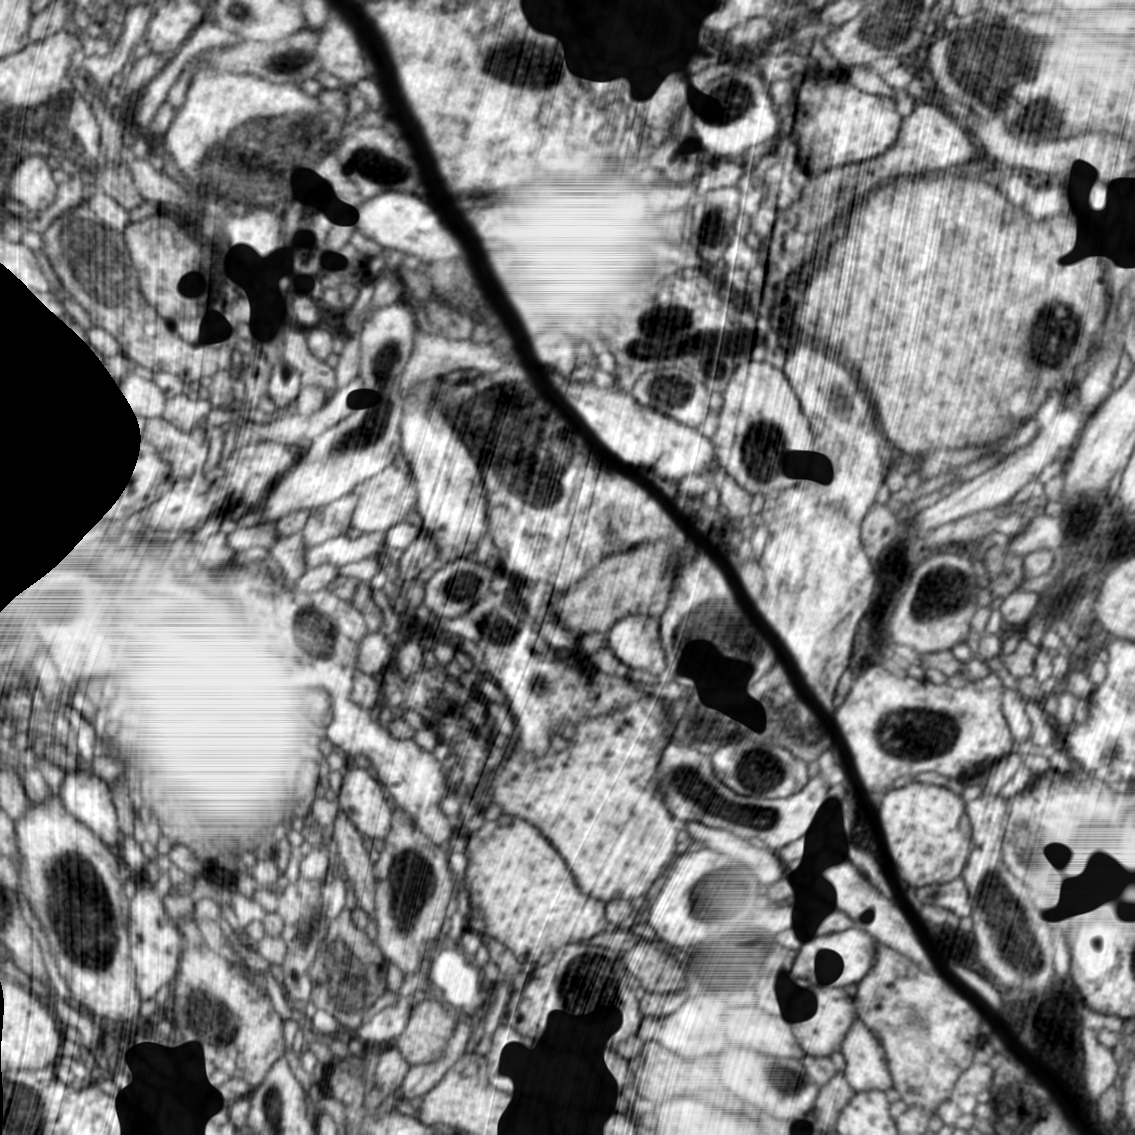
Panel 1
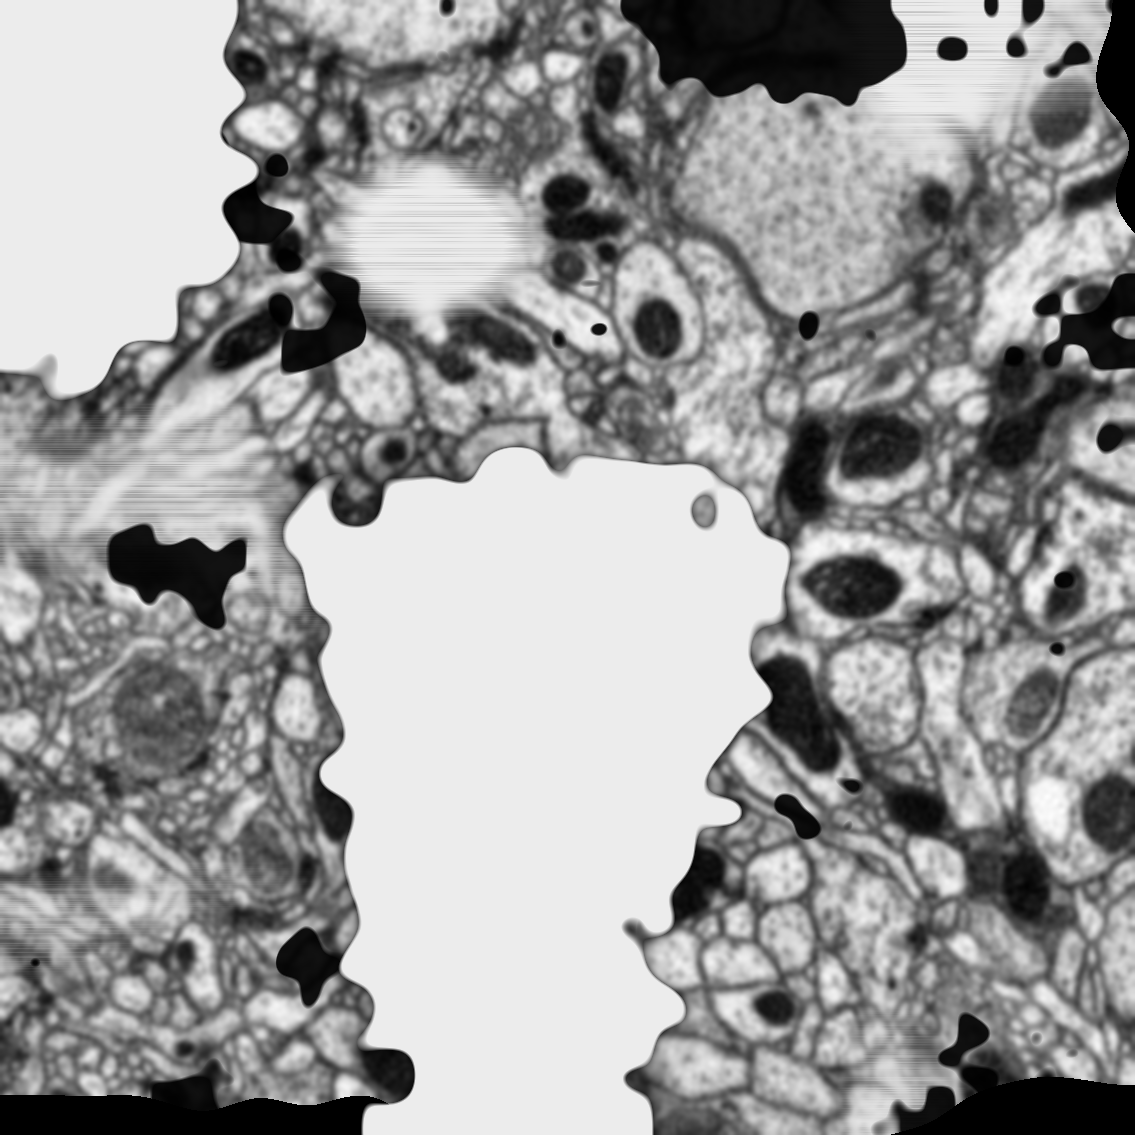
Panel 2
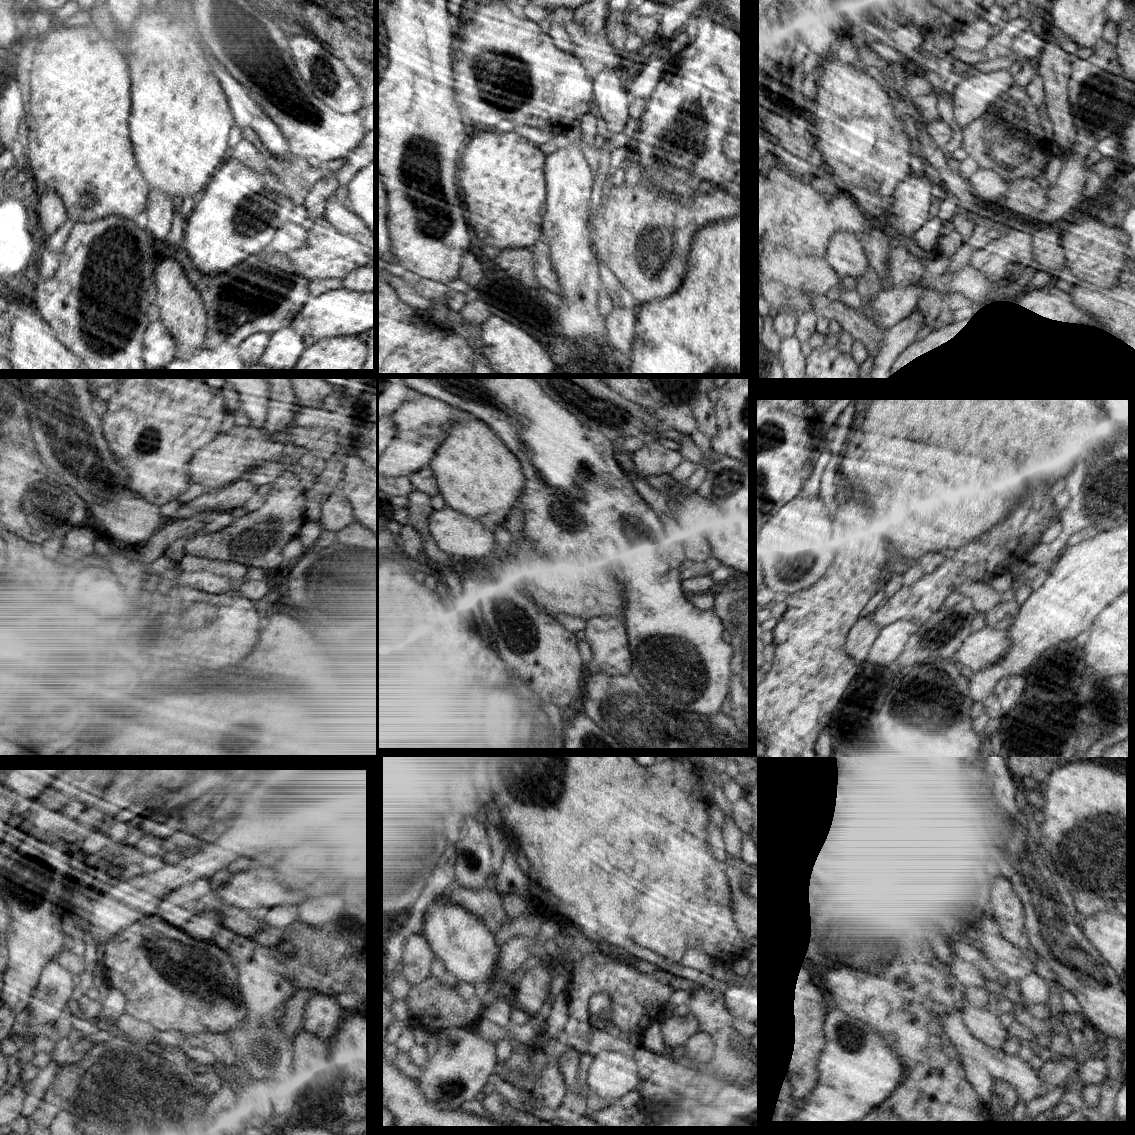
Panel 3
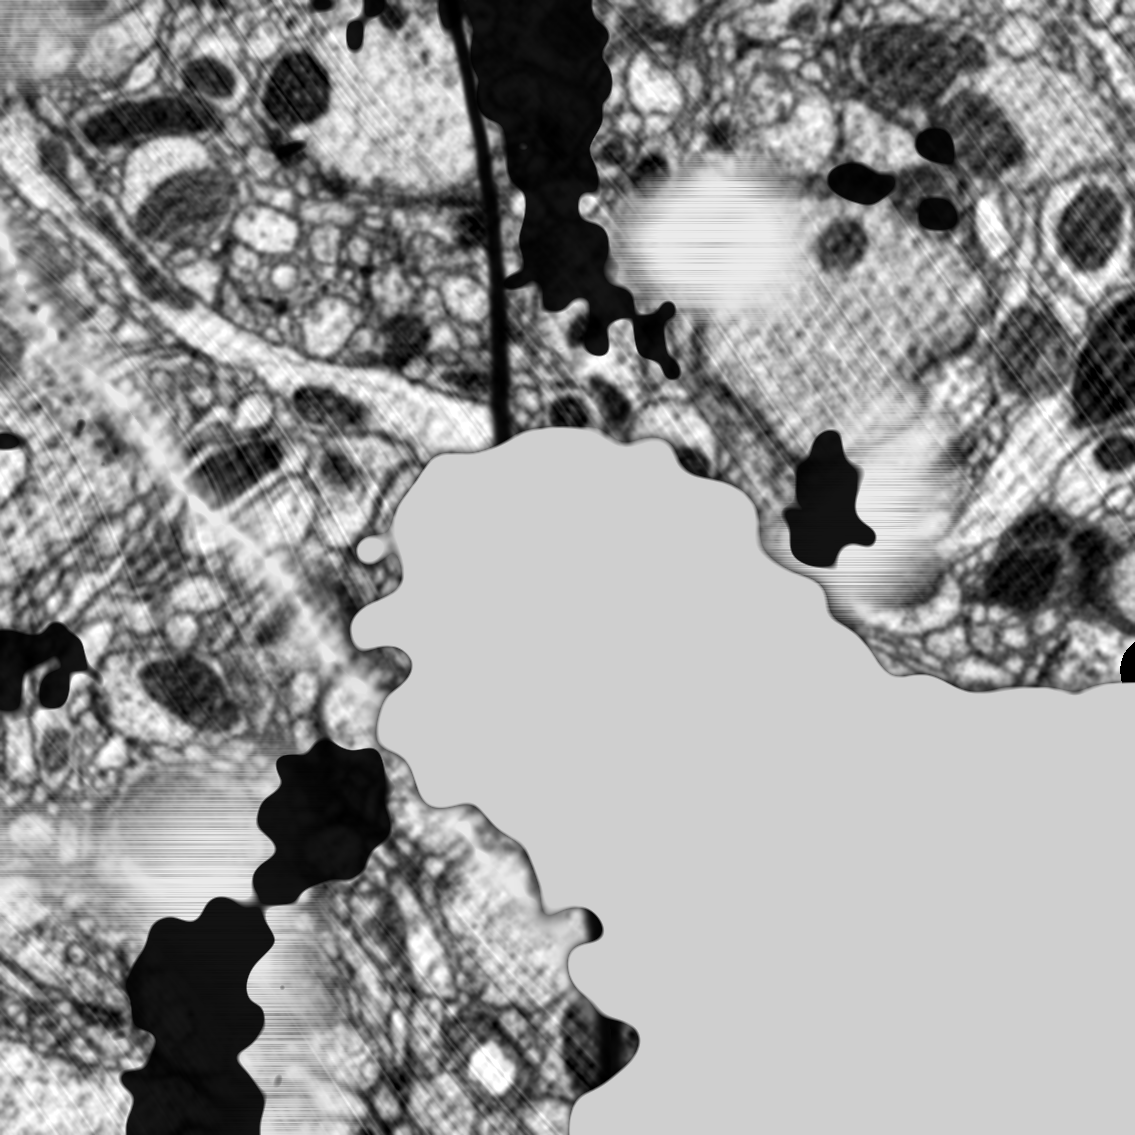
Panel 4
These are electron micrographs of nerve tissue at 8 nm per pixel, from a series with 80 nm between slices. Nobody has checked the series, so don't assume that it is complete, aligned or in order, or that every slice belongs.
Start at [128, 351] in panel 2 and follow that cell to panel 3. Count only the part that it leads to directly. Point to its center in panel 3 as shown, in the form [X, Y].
[1017, 1073]

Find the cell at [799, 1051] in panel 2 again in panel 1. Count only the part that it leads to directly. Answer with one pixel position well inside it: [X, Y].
[834, 1097]

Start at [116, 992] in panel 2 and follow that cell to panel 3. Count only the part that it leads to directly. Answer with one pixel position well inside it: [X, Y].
[847, 256]

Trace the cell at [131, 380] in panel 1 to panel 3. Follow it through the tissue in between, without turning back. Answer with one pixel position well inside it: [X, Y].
[983, 1024]

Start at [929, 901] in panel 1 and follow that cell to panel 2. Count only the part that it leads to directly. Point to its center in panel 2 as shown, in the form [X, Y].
[917, 754]

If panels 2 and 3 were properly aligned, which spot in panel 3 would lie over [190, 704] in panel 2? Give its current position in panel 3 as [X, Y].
[166, 1109]

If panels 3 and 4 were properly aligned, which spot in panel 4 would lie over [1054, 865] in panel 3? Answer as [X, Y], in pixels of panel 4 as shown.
[142, 226]

